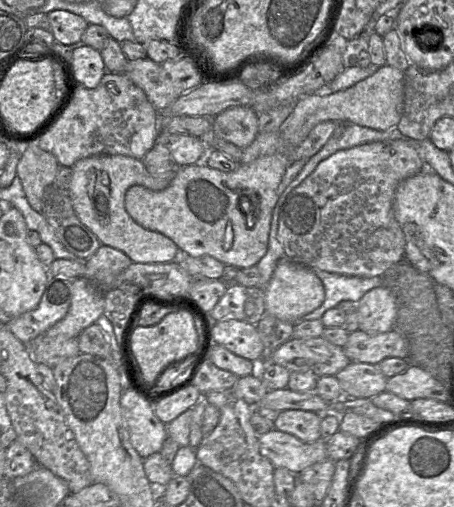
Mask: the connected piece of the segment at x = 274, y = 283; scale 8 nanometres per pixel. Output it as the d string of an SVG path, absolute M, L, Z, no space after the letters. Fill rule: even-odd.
M283 259L277 263L271 279L264 287L266 313L281 320L295 323L323 303L325 290L321 280L311 268Z

